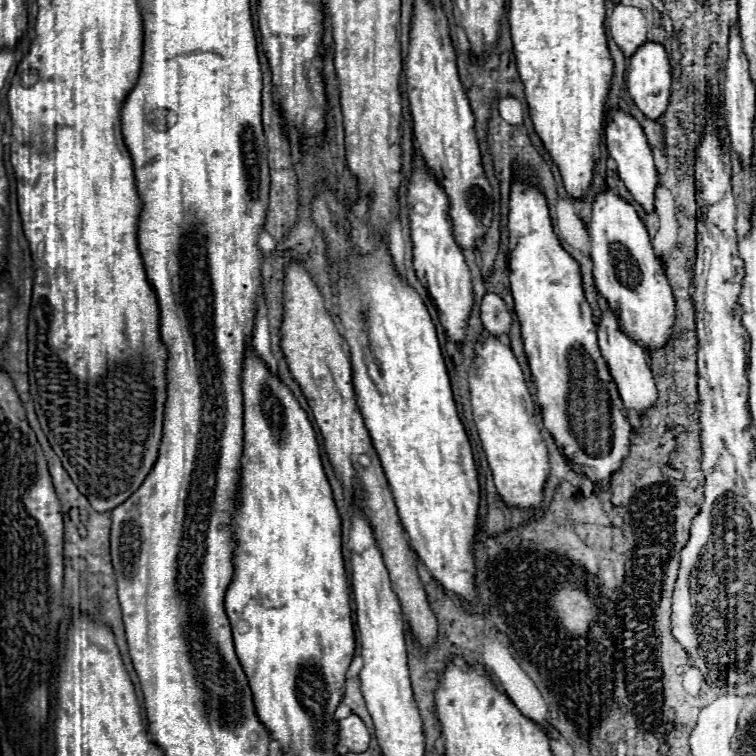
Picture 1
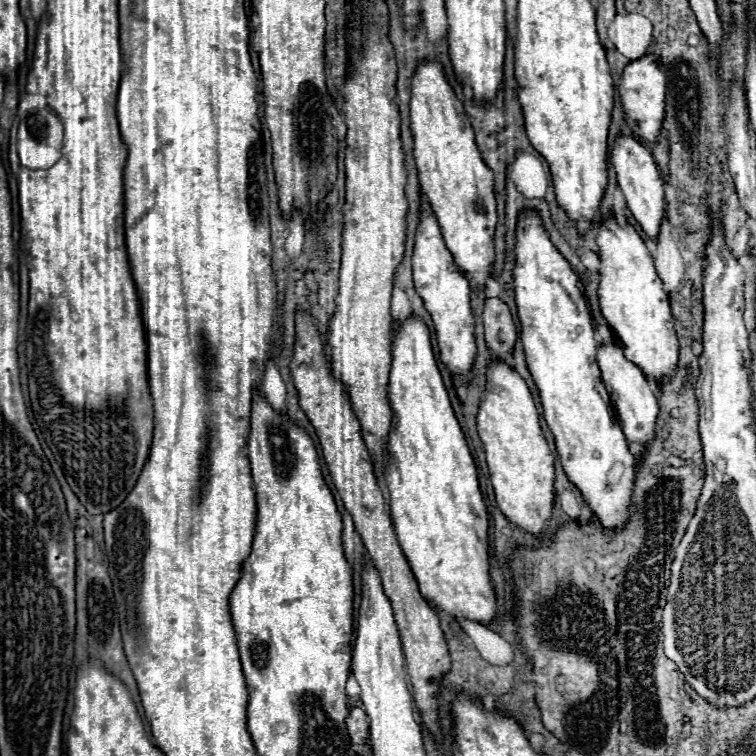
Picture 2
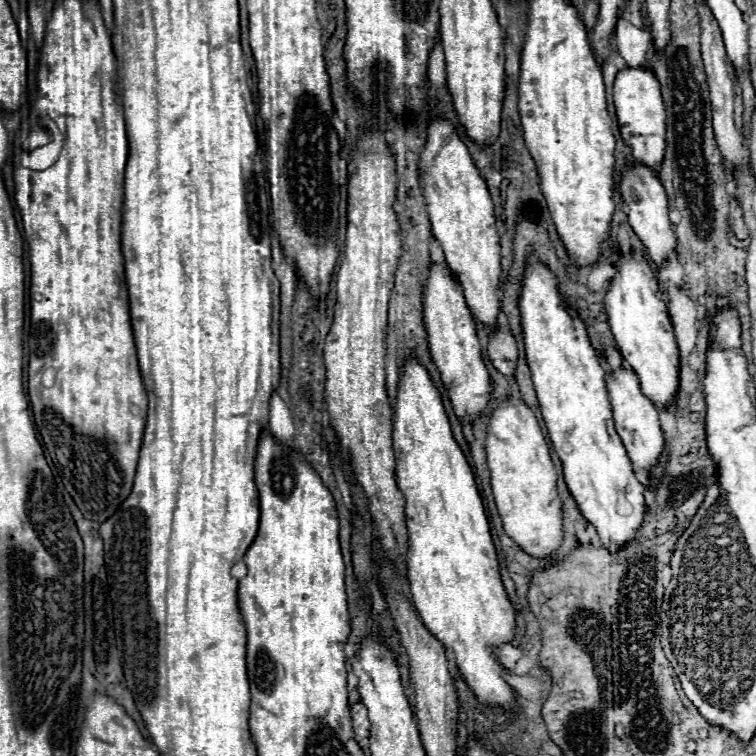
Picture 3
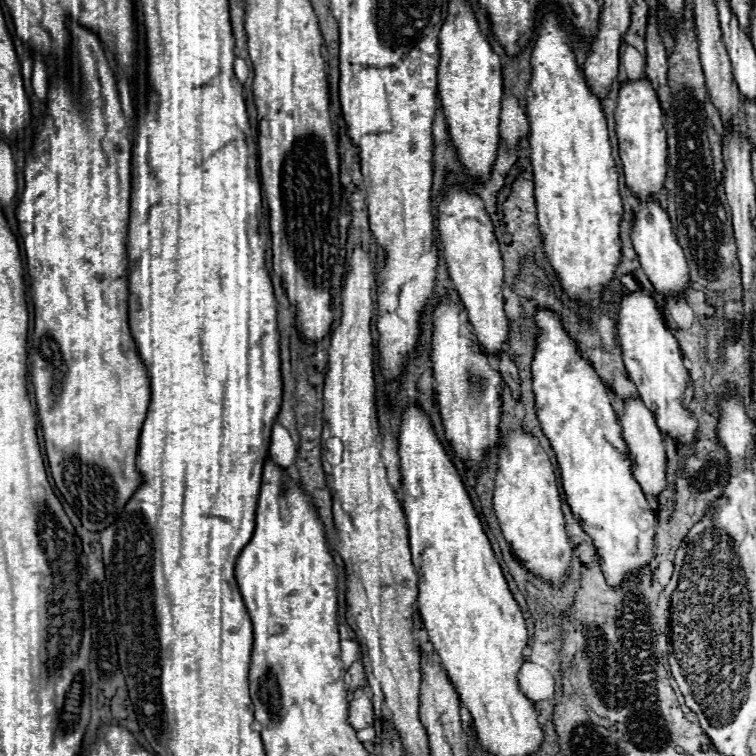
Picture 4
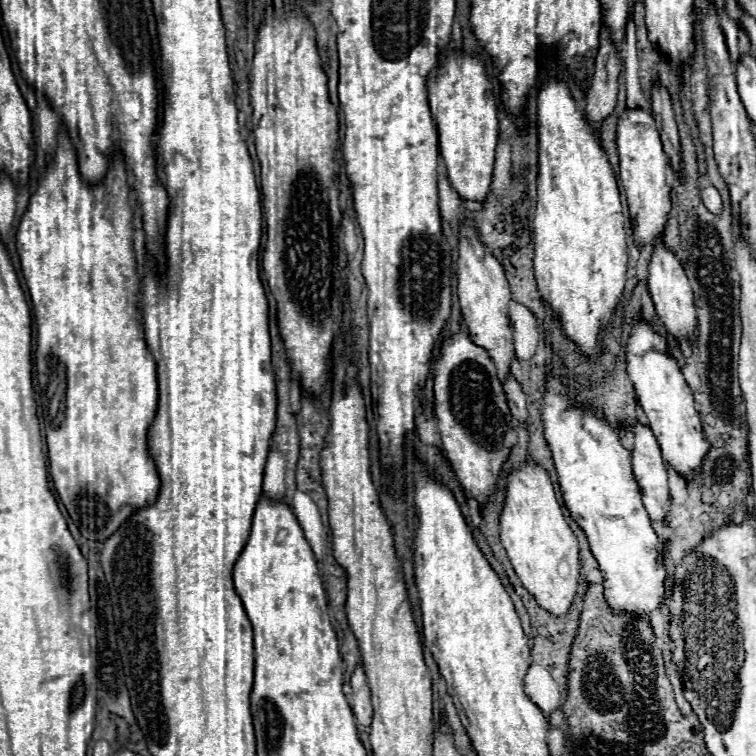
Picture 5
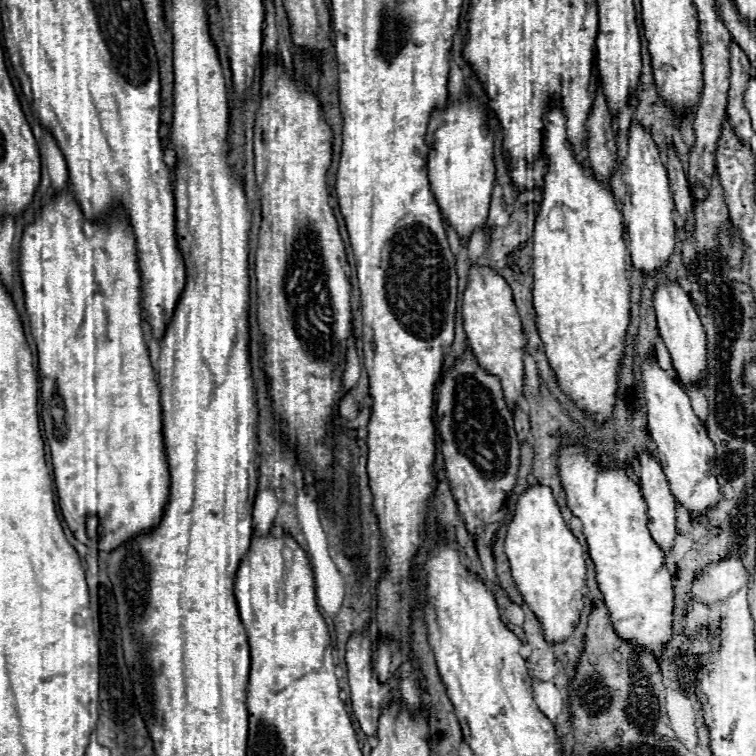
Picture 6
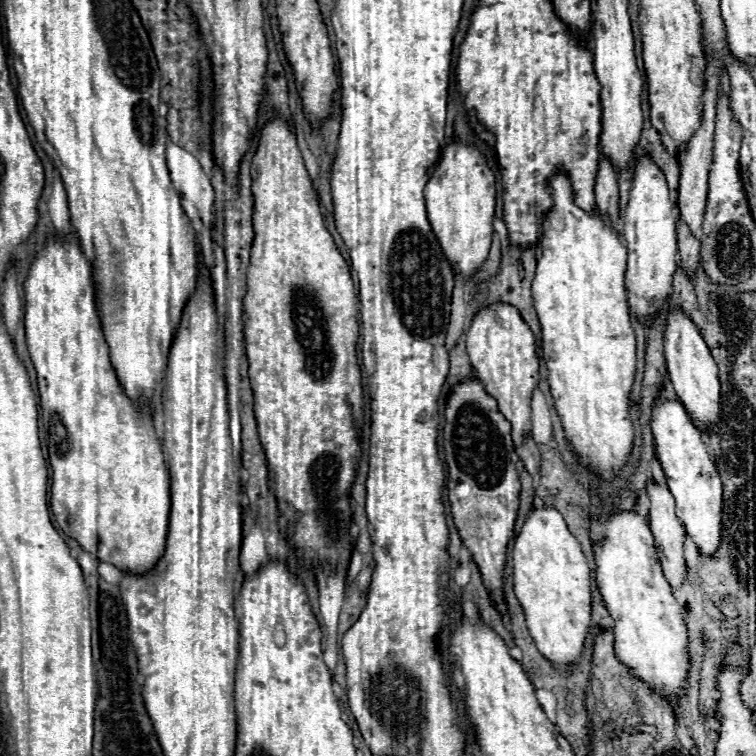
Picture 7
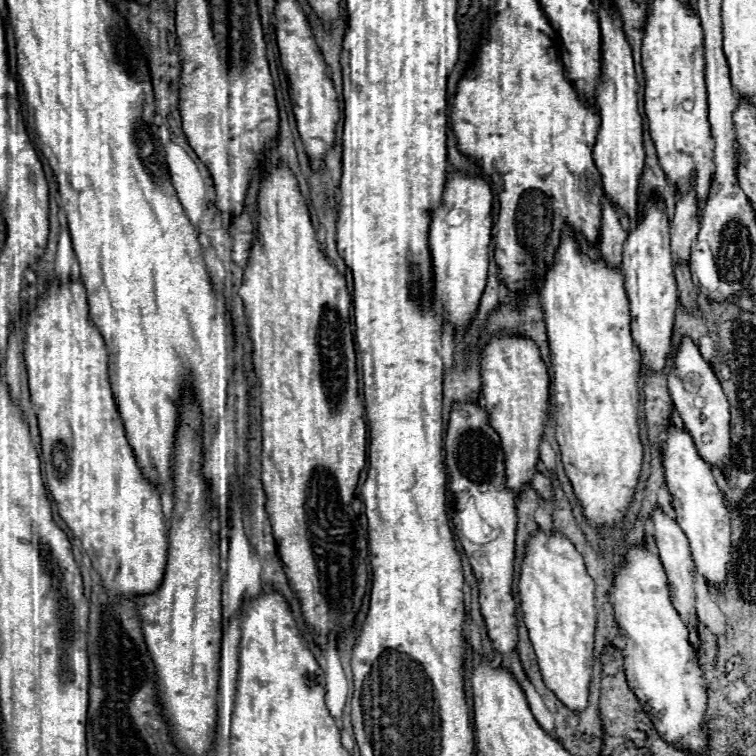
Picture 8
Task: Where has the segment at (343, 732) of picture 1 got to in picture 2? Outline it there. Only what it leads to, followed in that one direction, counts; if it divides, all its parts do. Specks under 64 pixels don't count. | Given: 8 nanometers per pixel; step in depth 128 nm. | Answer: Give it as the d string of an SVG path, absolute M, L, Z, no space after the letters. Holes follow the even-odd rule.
M352 708L348 718L346 718L346 726L348 726L348 734L352 744L364 744L368 740L370 734L370 724L366 718L366 712L362 708Z

